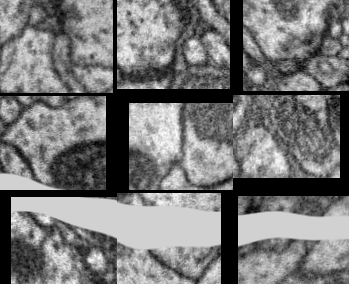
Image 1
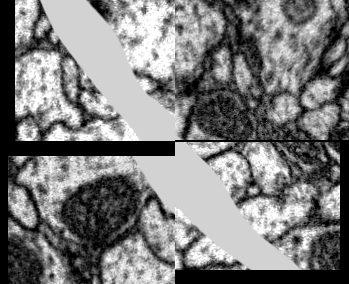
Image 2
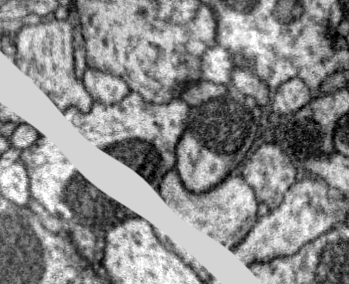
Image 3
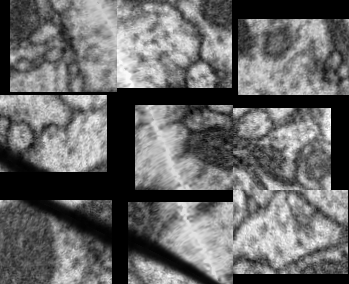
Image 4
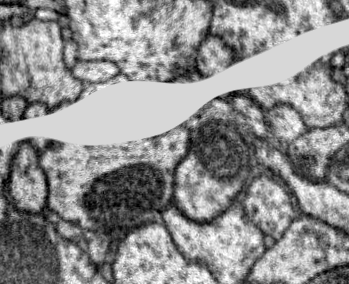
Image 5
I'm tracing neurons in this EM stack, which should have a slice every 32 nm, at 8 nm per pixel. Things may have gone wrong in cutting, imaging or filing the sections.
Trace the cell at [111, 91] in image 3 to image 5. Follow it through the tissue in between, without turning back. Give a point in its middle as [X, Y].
[99, 71]

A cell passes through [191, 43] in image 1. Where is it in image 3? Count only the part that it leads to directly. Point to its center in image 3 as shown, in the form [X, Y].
[217, 66]

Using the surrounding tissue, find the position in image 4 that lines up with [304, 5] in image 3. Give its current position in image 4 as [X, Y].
[292, 36]

